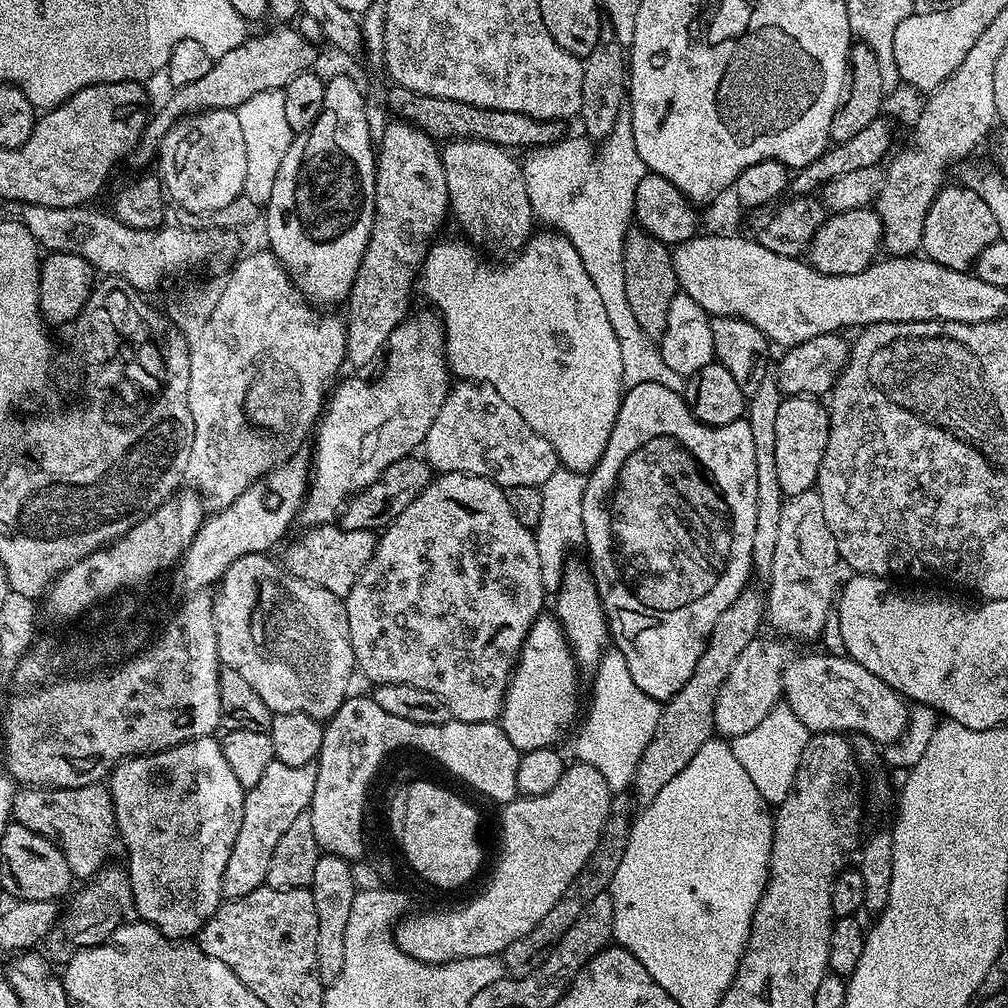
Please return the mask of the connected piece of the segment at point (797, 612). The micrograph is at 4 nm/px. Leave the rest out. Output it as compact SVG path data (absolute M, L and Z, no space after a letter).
M813 490L787 497L779 519L773 570L766 583L767 627L781 632L776 633L781 637L789 636L784 637L789 641L818 639L828 620L830 624L834 612L838 581L841 579L840 568L842 561L838 546L834 542L834 534L830 534L830 526L826 526L820 495Z

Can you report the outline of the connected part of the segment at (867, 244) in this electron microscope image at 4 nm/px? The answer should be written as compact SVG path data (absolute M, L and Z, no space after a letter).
M871 207L845 212L833 212L814 234L806 253L807 263L822 274L841 276L865 272L877 259L884 239L884 227L880 215Z

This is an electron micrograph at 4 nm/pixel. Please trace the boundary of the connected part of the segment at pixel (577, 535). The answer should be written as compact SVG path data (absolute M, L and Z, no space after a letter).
M561 466L550 474L550 477L539 488L542 494L541 521L538 522L533 532L535 545L538 546L542 582L547 593L552 594L560 589L561 578L566 567L564 551L572 544L579 545L583 541L582 498L585 496L587 485L587 477L583 473Z

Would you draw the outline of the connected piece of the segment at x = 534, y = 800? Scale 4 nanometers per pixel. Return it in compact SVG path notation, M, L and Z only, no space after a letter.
M572 762L565 767L562 778L558 778L550 794L520 796L503 805L501 812L504 813L500 816L500 857L496 860L496 869L492 872L488 889L457 912L428 912L425 916L409 915L401 919L394 928L397 946L423 964L445 964L448 960L475 956L500 956L508 949L510 942L518 942L522 934L530 934L530 930L534 930L534 926L538 926L542 918L554 910L562 894L566 894L570 882L574 882L576 875L584 869L604 833L604 824L613 813L613 799L613 790L594 766Z

